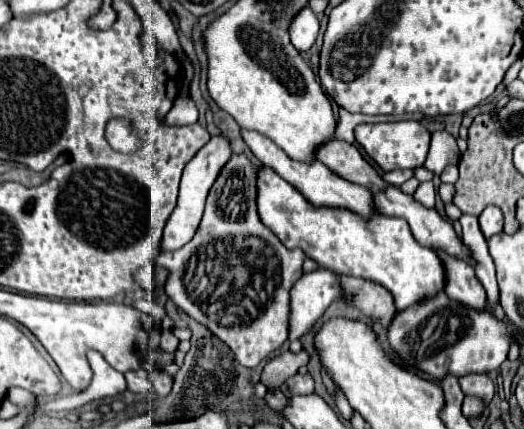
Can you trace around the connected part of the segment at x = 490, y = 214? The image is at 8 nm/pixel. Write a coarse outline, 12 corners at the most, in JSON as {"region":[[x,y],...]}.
{"region":[[487,207],[479,215],[479,225],[489,239],[503,231],[499,207]]}

